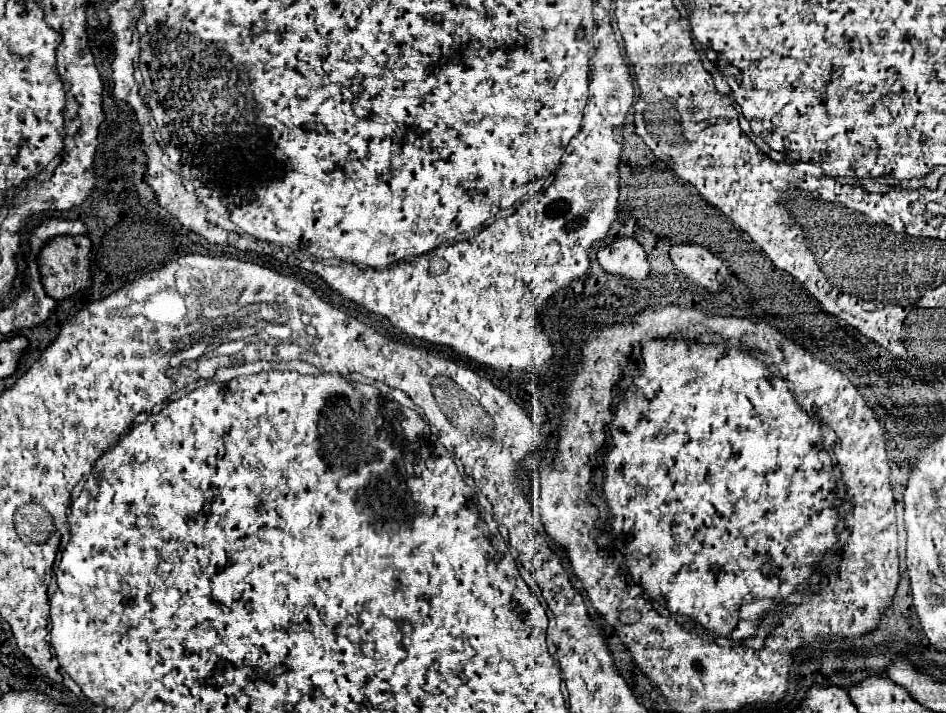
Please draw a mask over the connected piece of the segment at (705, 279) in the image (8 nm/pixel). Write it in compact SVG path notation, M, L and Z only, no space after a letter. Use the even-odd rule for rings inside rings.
M676 245L670 247L670 259L680 273L690 281L716 291L718 285L728 277L728 269L702 245Z

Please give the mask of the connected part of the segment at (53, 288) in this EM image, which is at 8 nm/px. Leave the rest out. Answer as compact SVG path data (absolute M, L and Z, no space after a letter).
M78 235L78 237L56 237L52 239L38 257L40 263L40 273L42 273L42 283L46 293L56 299L68 299L80 291L86 291L90 287L90 277L92 277L92 241L90 237Z

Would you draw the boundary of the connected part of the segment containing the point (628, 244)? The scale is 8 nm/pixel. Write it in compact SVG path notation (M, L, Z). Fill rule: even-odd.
M618 237L610 245L598 249L598 263L604 271L612 275L620 275L626 279L646 279L650 273L650 265L642 245L632 237Z

